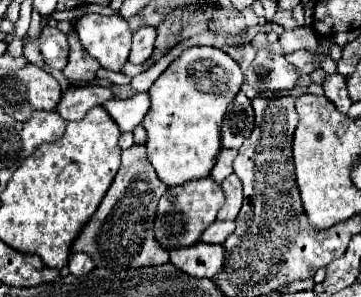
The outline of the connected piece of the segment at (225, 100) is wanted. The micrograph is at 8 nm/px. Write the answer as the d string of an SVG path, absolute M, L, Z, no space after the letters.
M216 47L186 49L154 81L148 91L152 105L142 123L148 131L148 159L162 183L176 187L190 179L210 175L222 149L220 125L224 113L240 91L242 81L244 73L240 65L228 53Z

